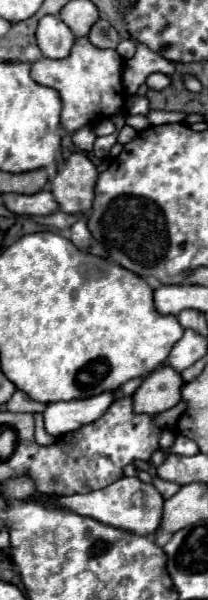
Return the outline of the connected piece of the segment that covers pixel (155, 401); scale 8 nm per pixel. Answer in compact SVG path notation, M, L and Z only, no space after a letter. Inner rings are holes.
M168 364L154 370L134 392L134 410L144 414L160 414L174 408L182 400L182 384L182 376Z

